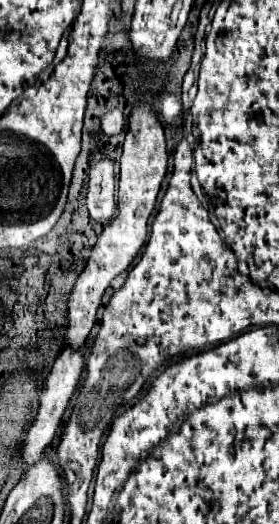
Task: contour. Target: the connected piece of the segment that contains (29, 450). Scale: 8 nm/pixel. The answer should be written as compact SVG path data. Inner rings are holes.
M66 347L60 357L56 359L50 375L48 375L48 381L46 381L46 387L42 389L40 393L40 409L38 409L38 415L34 419L34 423L28 427L26 431L26 439L24 439L24 449L22 449L22 459L26 465L34 465L44 449L52 443L54 435L56 435L56 429L60 427L62 423L62 415L82 379L82 371L84 371L84 347L78 347L78 349L72 349L72 347Z

